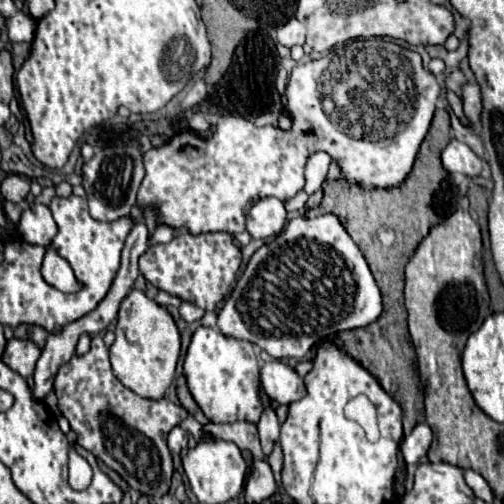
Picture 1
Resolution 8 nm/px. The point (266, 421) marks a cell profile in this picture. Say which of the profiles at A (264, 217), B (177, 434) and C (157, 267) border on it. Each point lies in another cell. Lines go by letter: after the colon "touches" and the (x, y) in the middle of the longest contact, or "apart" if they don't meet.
A: apart
B: apart
C: apart

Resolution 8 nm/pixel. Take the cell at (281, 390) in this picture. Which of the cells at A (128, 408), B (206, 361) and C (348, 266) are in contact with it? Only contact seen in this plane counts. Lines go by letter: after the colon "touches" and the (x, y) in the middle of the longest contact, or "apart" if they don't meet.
A: apart
B: touches (258, 372)
C: touches (277, 358)

